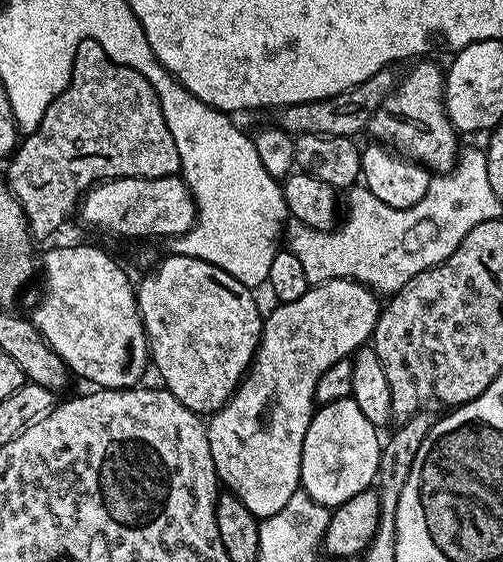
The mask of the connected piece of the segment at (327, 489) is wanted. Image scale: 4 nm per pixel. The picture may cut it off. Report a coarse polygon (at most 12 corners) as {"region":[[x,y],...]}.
{"region":[[352,396],[303,435],[300,488],[336,507],[376,482],[378,426]]}

